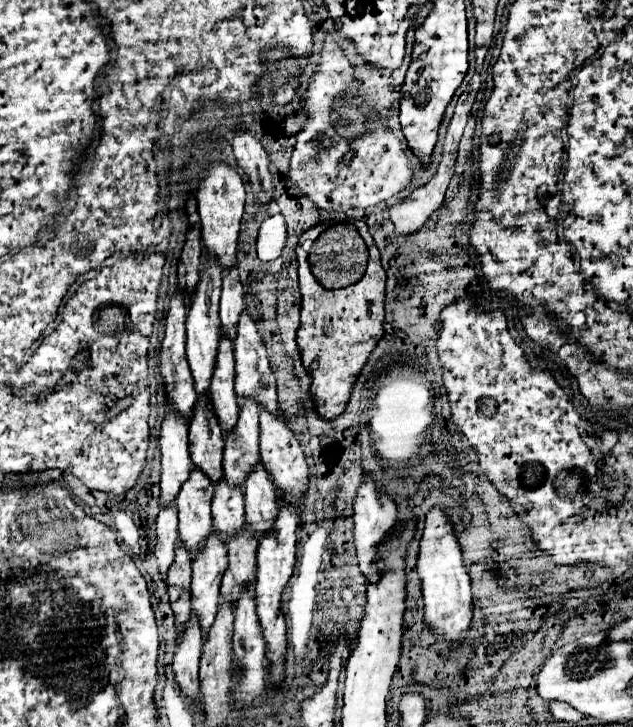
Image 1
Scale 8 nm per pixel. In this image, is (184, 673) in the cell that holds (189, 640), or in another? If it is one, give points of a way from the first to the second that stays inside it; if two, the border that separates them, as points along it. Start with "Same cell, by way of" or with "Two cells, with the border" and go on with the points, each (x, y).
Same cell, by way of (190, 657)

